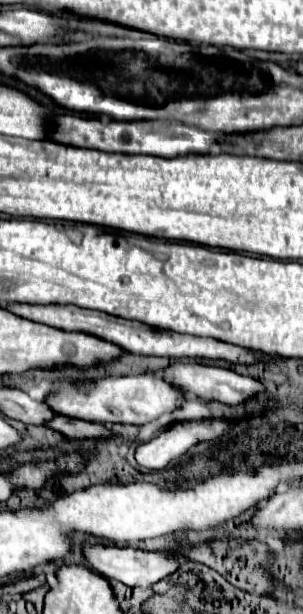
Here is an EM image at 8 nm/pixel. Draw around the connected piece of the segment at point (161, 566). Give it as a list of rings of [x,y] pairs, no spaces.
[[[81,545],[83,557],[97,573],[101,573],[107,579],[117,579],[129,587],[137,583],[157,583],[159,579],[175,573],[181,565],[181,561],[175,561],[175,551],[143,551],[135,547],[103,547],[103,545]]]

